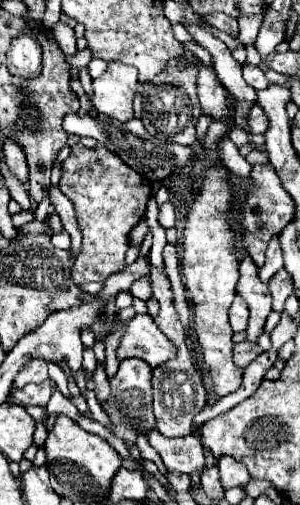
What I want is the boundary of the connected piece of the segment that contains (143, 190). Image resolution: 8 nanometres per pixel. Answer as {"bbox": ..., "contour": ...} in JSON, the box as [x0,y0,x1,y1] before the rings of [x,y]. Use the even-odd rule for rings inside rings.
{"bbox":[59,145,151,281],"contour":[[[79,145],[61,163],[59,189],[73,203],[77,223],[83,233],[83,247],[73,265],[73,281],[105,281],[111,273],[123,269],[129,233],[147,213],[151,181],[135,173],[135,169],[115,157],[115,153],[111,153],[105,145],[97,145],[95,149]]]}

